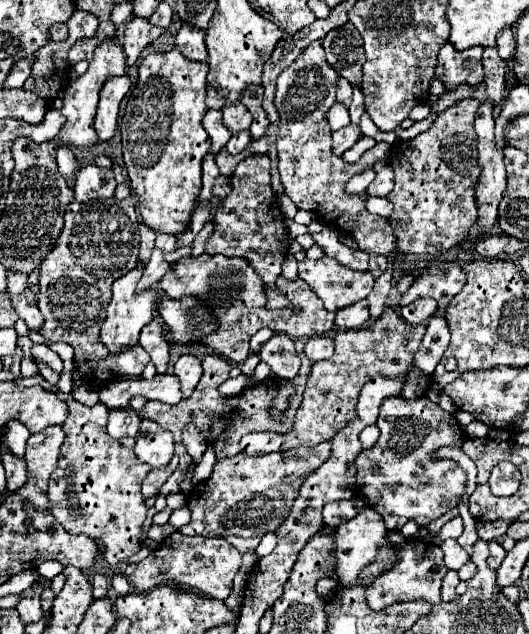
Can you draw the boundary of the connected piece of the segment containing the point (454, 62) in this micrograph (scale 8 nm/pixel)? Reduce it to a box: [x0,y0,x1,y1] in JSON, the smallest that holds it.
[435,43,483,91]

